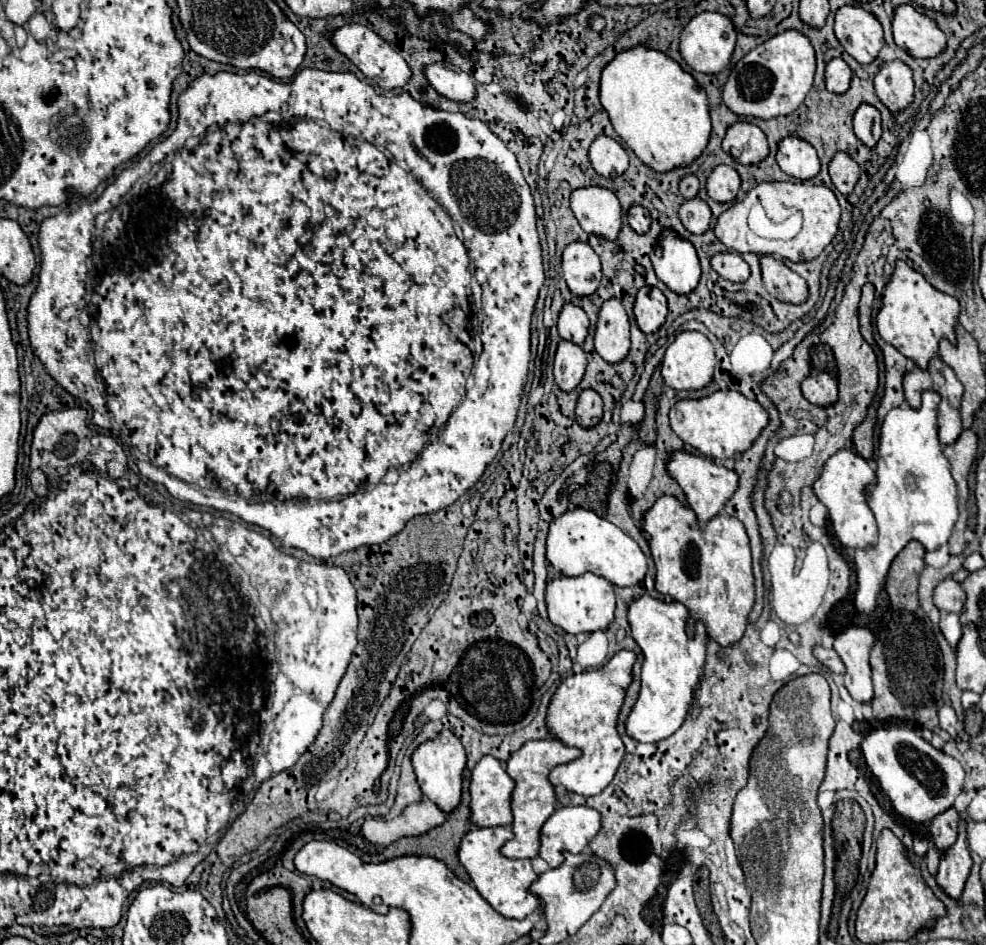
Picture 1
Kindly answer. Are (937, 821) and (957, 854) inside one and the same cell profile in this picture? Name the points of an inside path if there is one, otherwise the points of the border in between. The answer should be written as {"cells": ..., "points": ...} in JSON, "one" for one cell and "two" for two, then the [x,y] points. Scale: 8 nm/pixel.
{"cells":"two","points":[[940,853],[955,843],[958,832],[958,819],[960,818]]}

